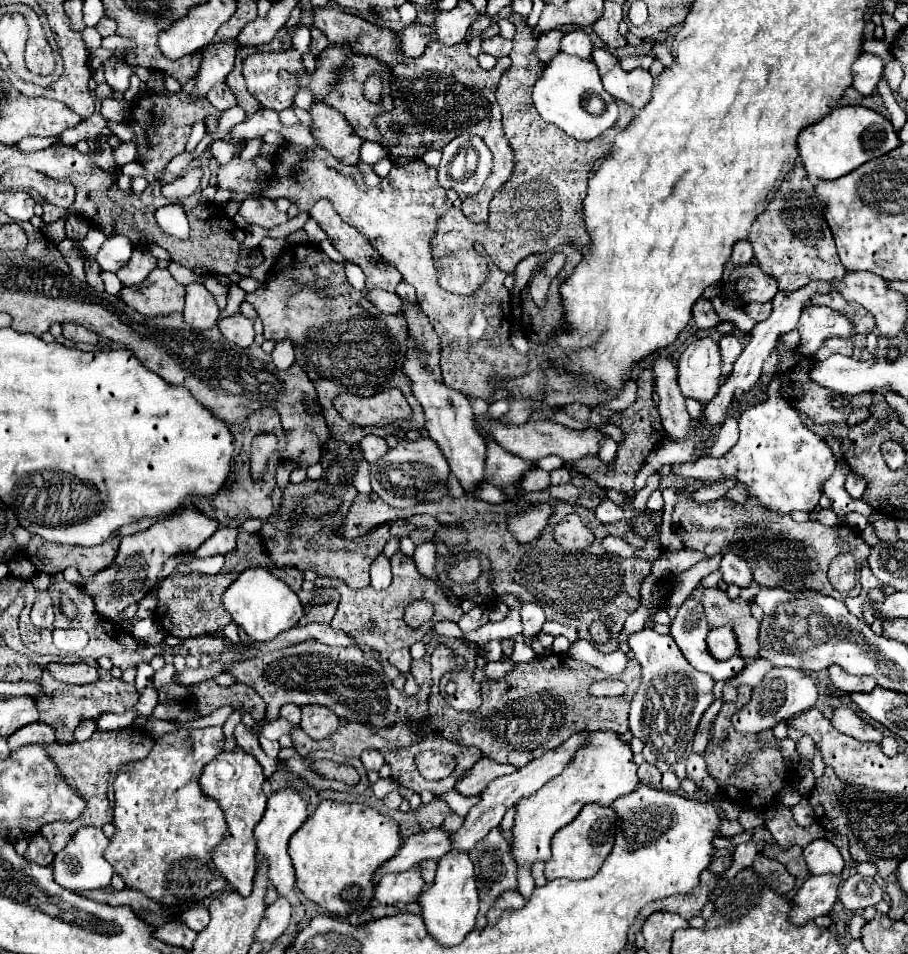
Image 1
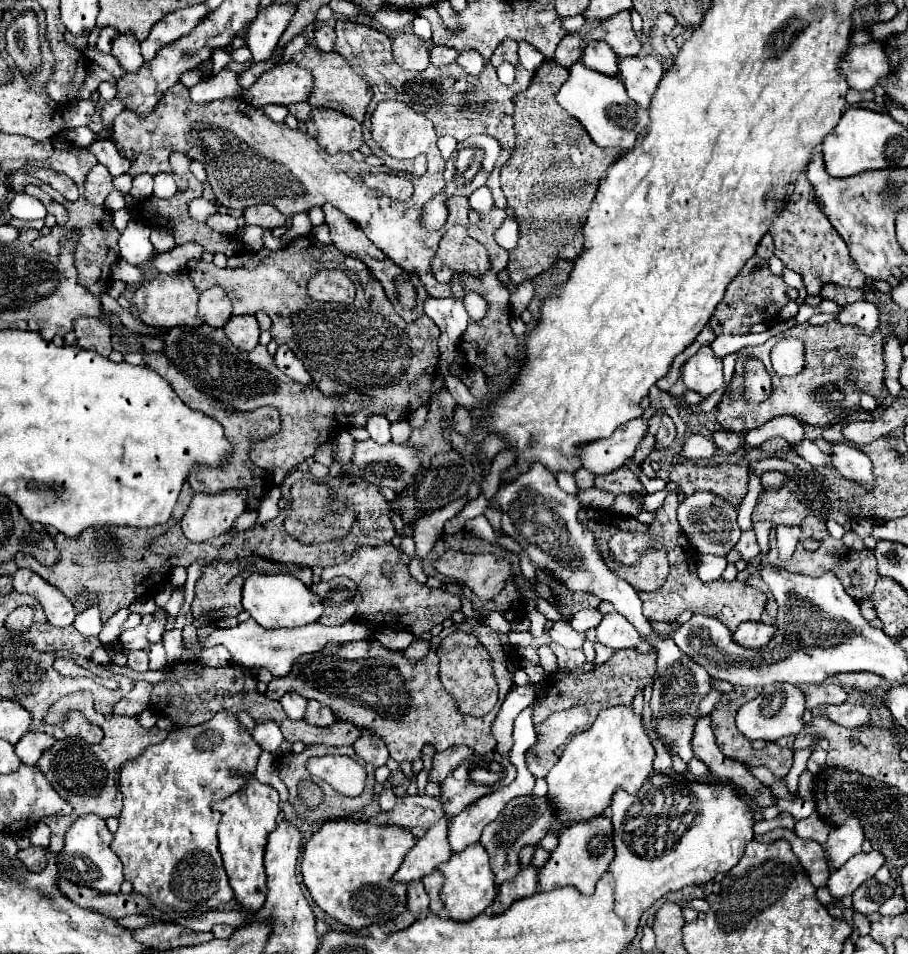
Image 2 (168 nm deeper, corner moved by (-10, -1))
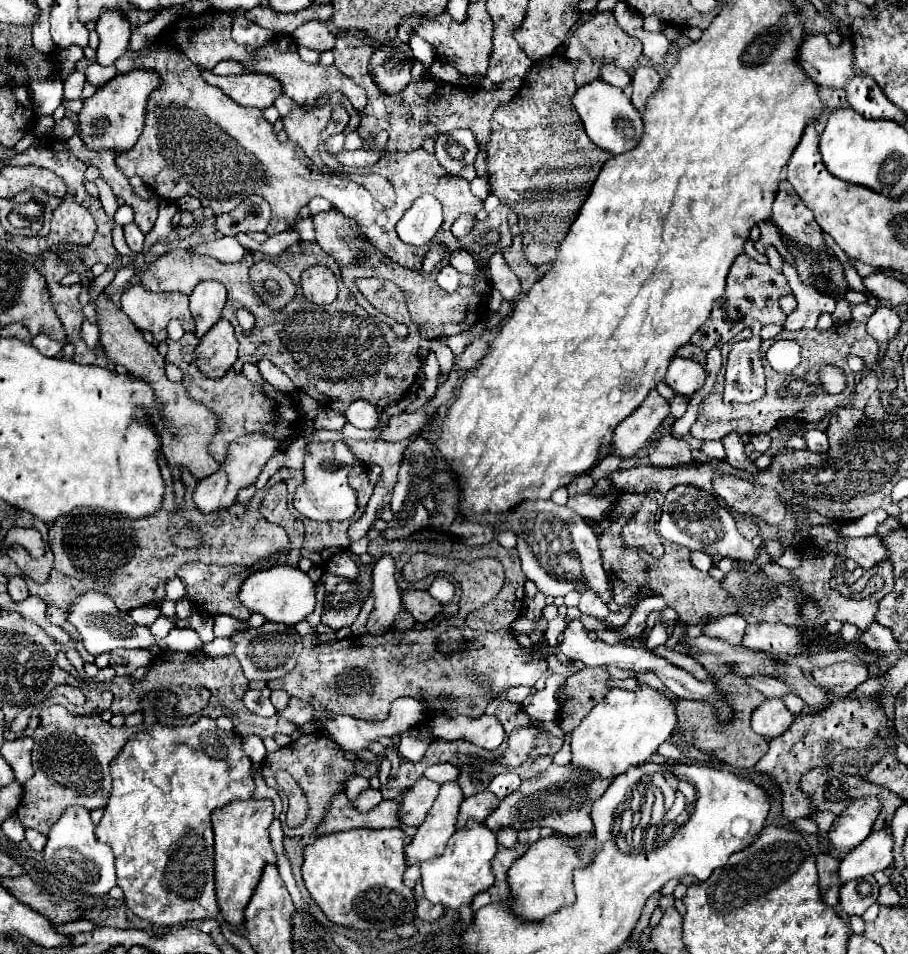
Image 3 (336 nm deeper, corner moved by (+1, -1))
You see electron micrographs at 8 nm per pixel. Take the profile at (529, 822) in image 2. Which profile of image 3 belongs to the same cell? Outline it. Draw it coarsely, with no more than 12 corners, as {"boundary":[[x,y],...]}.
{"boundary":[[550,765],[486,819],[500,827],[592,831],[612,779]]}

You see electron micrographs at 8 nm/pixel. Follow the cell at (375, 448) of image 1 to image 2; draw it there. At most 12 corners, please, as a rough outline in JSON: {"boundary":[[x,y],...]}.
{"boundary":[[369,417],[365,429],[379,445],[391,441],[389,421]]}

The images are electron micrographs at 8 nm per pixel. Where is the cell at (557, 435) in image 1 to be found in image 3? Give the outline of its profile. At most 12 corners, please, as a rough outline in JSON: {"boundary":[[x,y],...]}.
{"boundary":[[654,389],[620,427],[616,451],[632,457],[668,415],[668,401]]}

